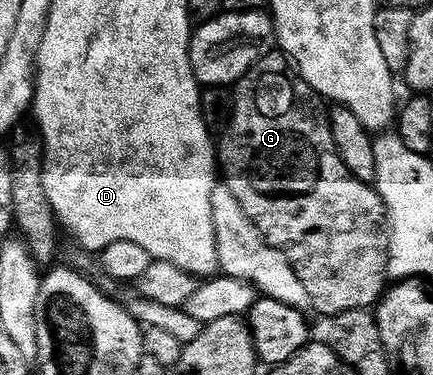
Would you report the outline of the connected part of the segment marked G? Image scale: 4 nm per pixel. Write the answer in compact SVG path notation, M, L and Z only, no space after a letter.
M272 49L259 57L257 69L247 72L246 76L234 84L231 97L231 116L229 125L224 127L217 139L217 167L221 172L222 182L226 183L229 193L237 197L237 205L245 209L245 217L261 233L261 237L273 249L277 249L289 261L293 273L297 273L297 281L305 285L305 293L309 293L314 310L320 311L326 317L333 317L349 309L367 309L379 302L389 283L387 273L387 206L383 204L379 192L370 183L362 183L354 179L345 169L345 161L337 153L333 145L333 133L327 120L329 111L324 100L316 96L298 71L294 70L286 55Z

